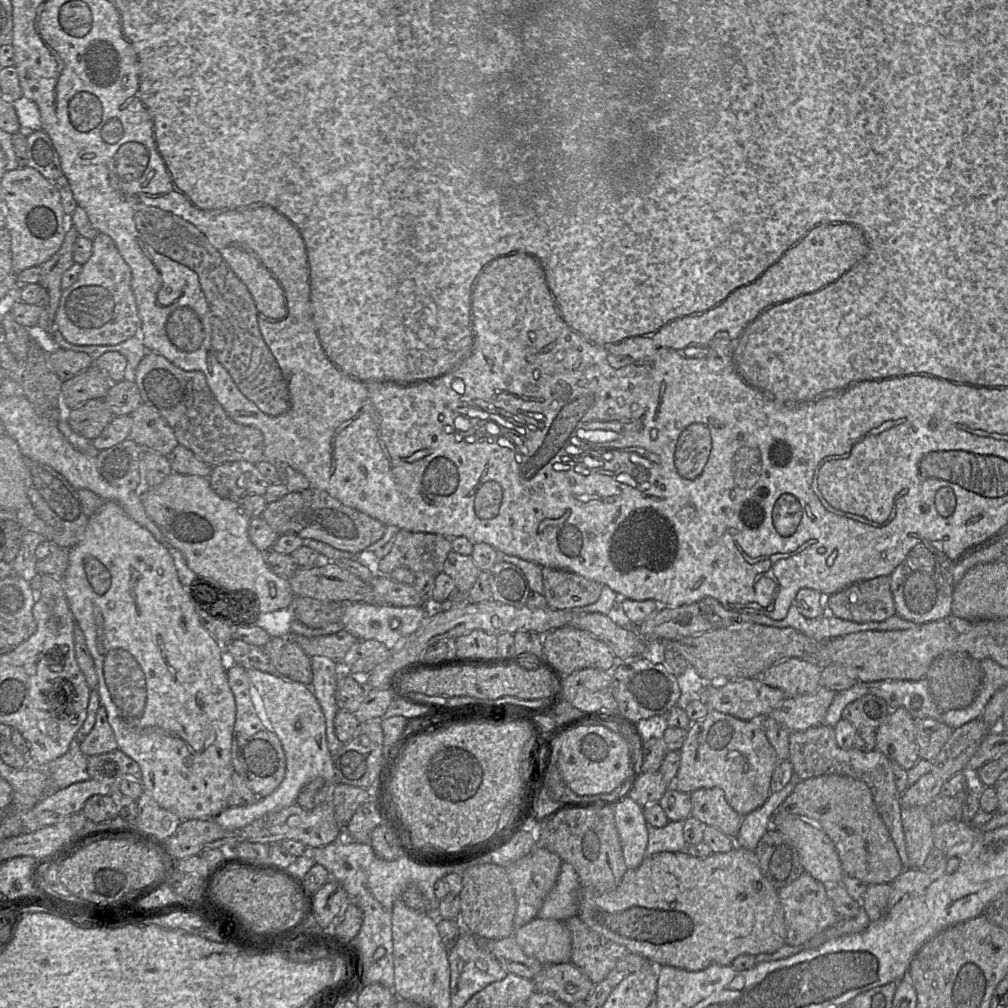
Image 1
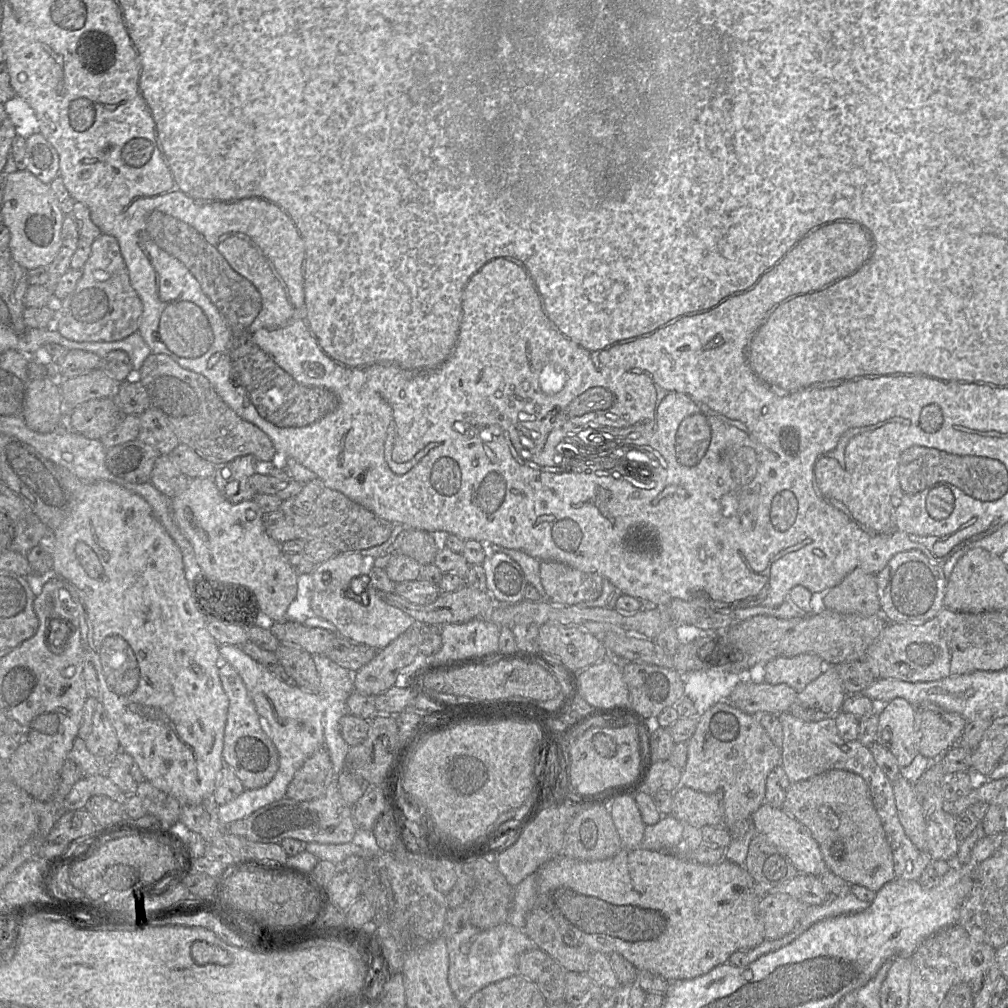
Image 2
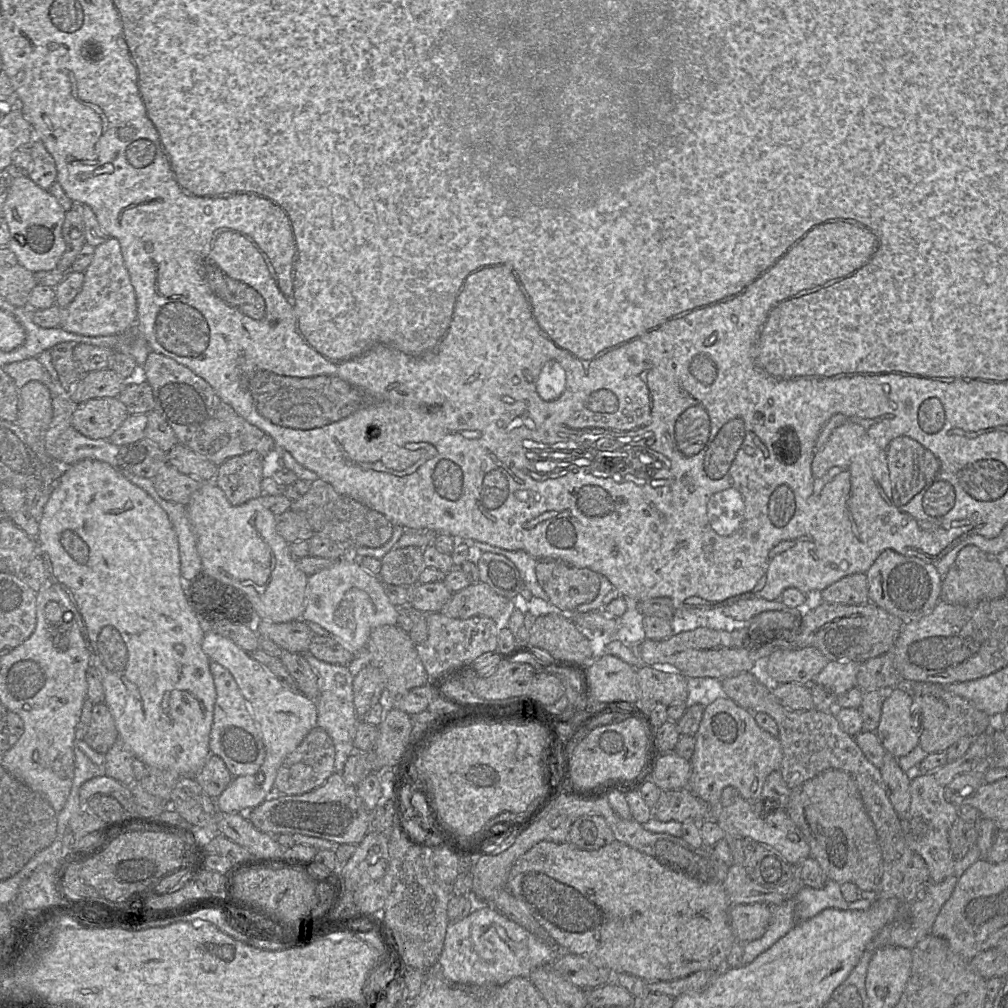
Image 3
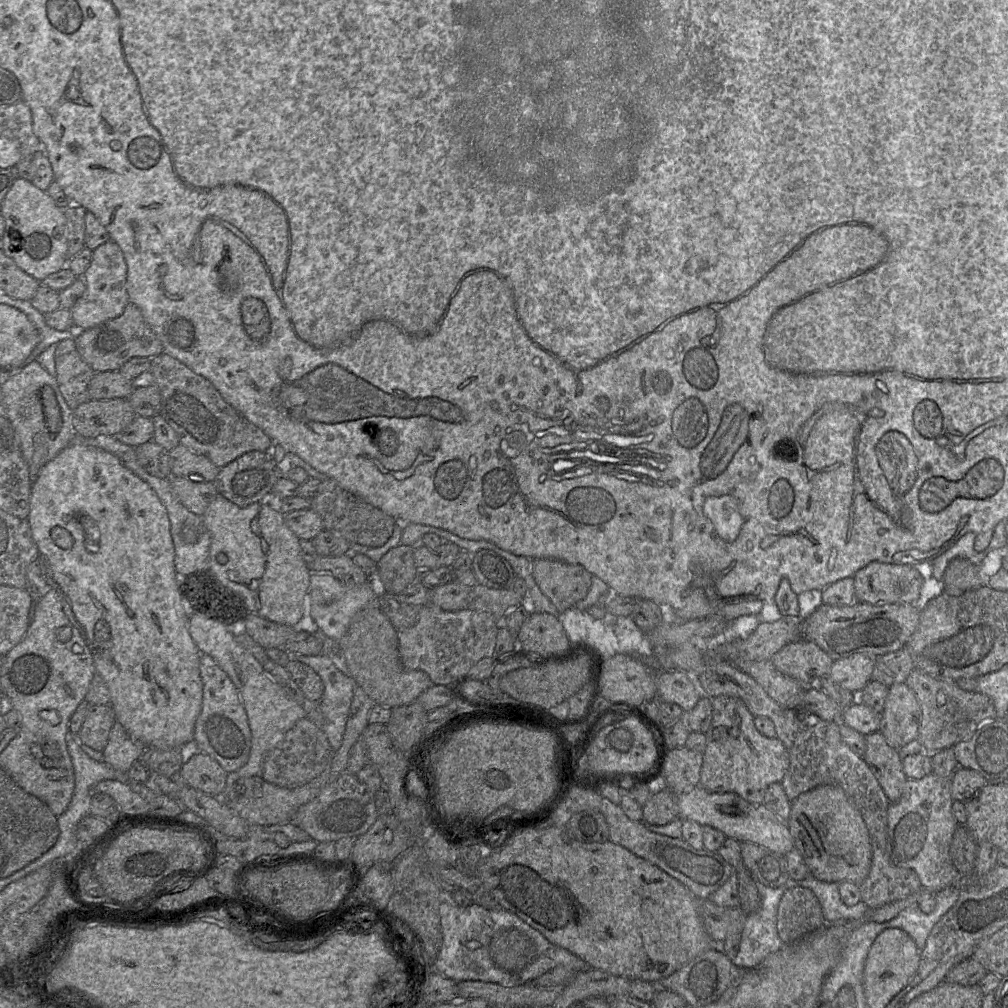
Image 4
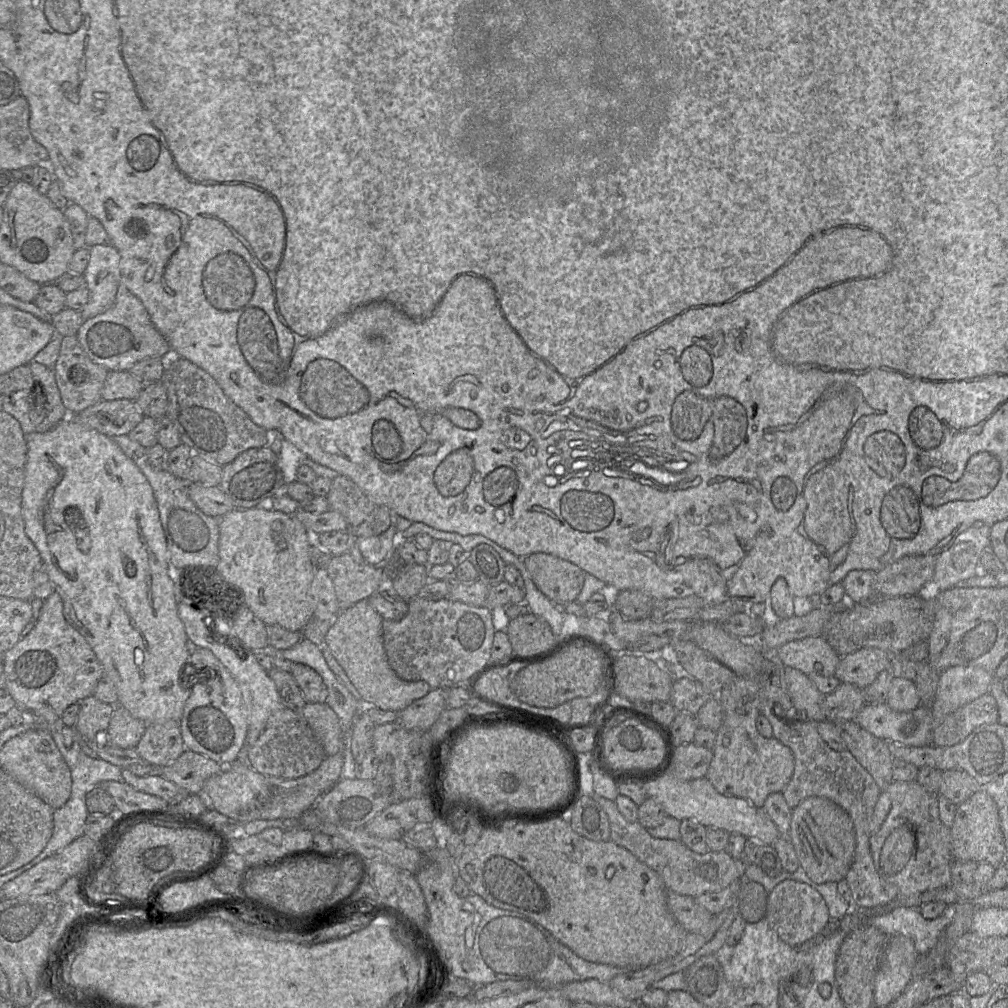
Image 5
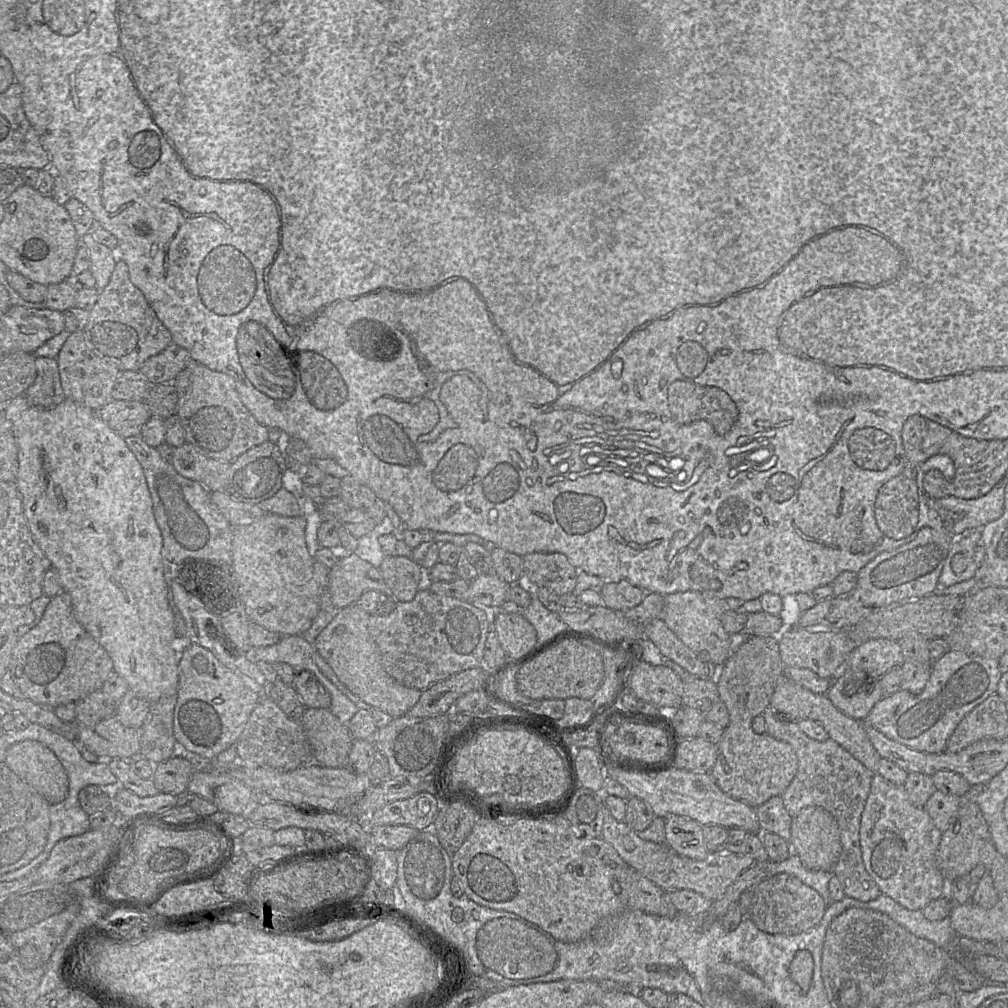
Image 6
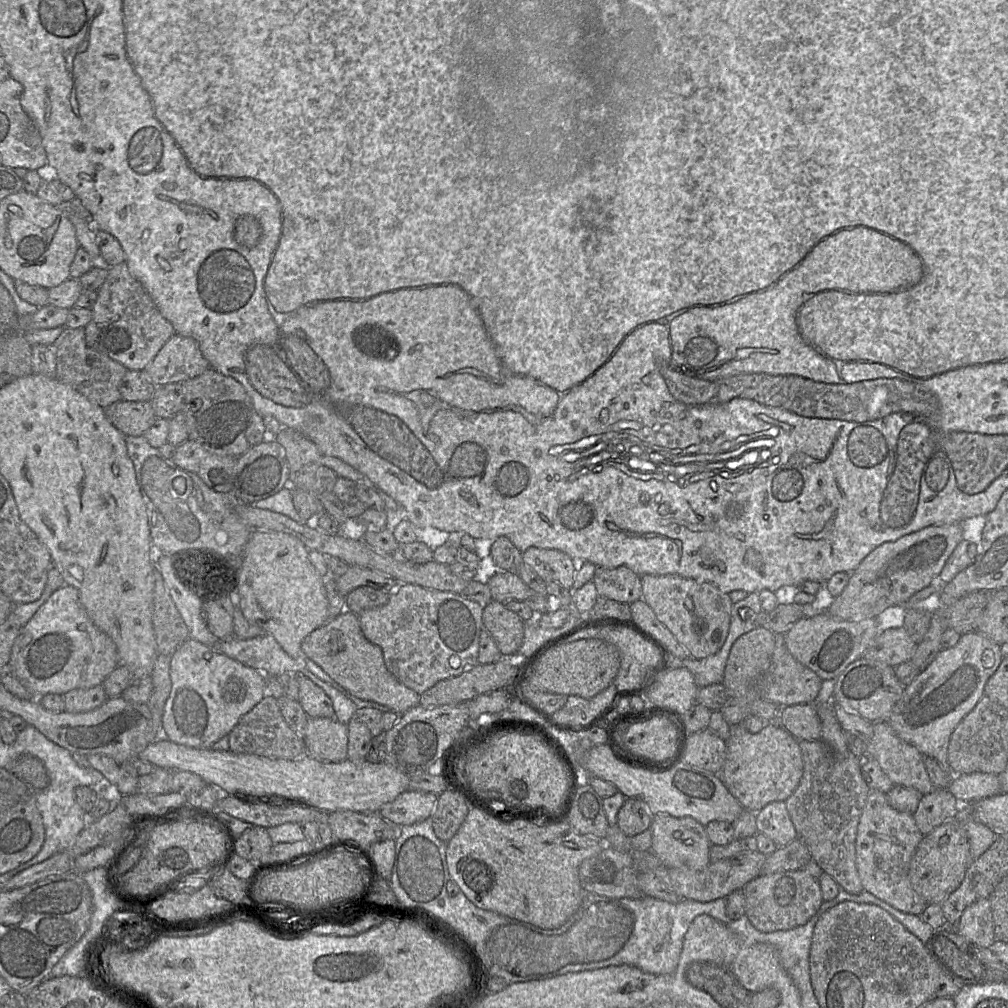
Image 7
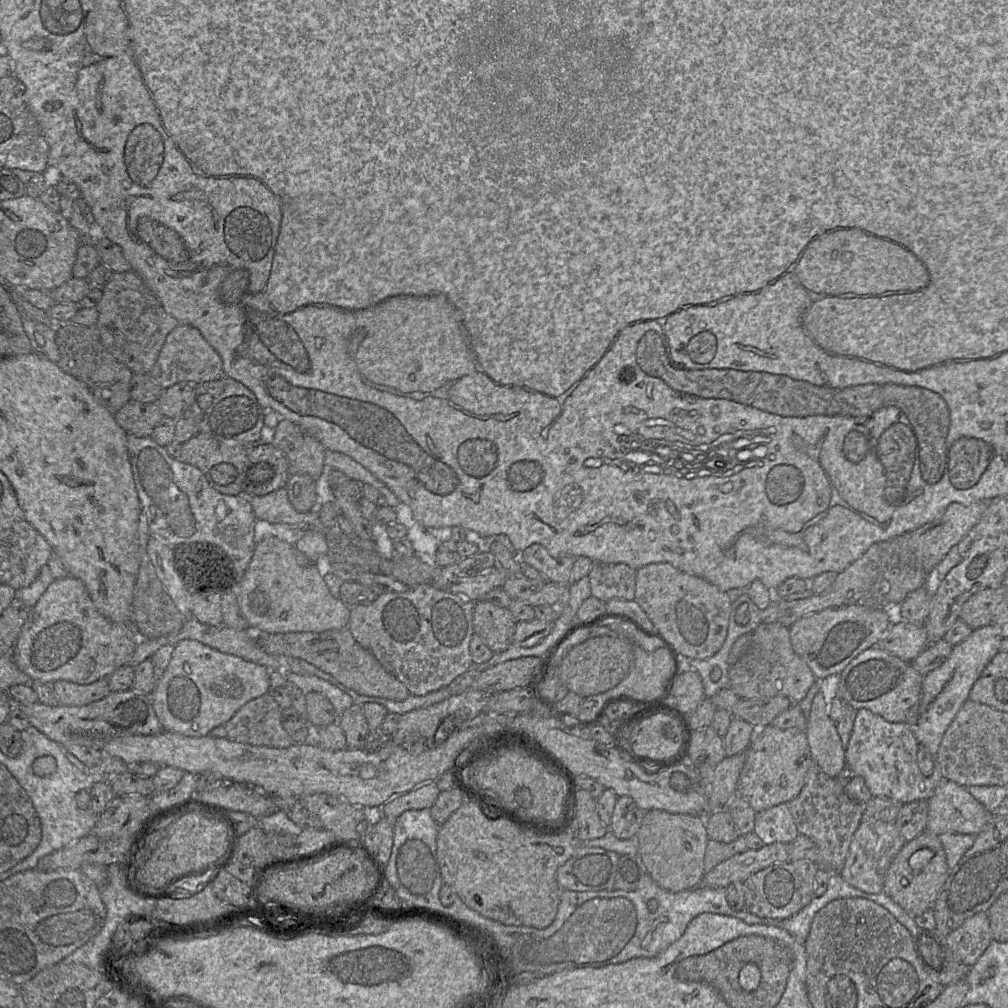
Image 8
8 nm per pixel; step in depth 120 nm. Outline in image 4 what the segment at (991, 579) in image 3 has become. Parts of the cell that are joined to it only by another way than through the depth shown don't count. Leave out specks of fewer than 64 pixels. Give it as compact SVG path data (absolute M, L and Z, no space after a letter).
M955 558L947 566L942 581L943 592L959 596L965 592L987 585L987 579L979 566L964 558Z

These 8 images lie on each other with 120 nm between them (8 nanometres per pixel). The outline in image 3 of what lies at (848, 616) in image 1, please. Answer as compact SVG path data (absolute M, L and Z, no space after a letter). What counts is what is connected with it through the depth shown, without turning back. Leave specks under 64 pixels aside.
M864 573L846 576L821 591L822 601L845 605L860 605L869 602L868 583Z

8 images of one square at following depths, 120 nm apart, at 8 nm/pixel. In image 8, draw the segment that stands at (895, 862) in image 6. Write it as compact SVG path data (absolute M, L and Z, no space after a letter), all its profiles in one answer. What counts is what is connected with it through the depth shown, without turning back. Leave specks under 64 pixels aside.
M862 816L861 822L852 837L845 864L839 874L851 886L863 892L881 893L883 892L886 872L905 843L905 838L900 834L894 822L863 819Z

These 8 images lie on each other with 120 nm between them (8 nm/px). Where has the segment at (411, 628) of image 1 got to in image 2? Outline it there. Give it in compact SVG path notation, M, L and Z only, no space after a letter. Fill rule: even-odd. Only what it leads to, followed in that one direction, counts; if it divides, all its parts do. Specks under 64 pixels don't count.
M359 551L338 552L335 556L318 564L311 573L312 577L312 595L311 609L314 616L326 619L336 626L339 636L353 642L365 644L376 650L381 650L388 646L398 636L410 628L416 621L404 613L401 609L386 603L380 596L380 592L370 583L369 571L372 568L372 562L375 558L367 558L361 555ZM353 578L360 579L366 584L365 592L359 593L359 597L353 593L353 597L349 597L348 590L350 582Z

